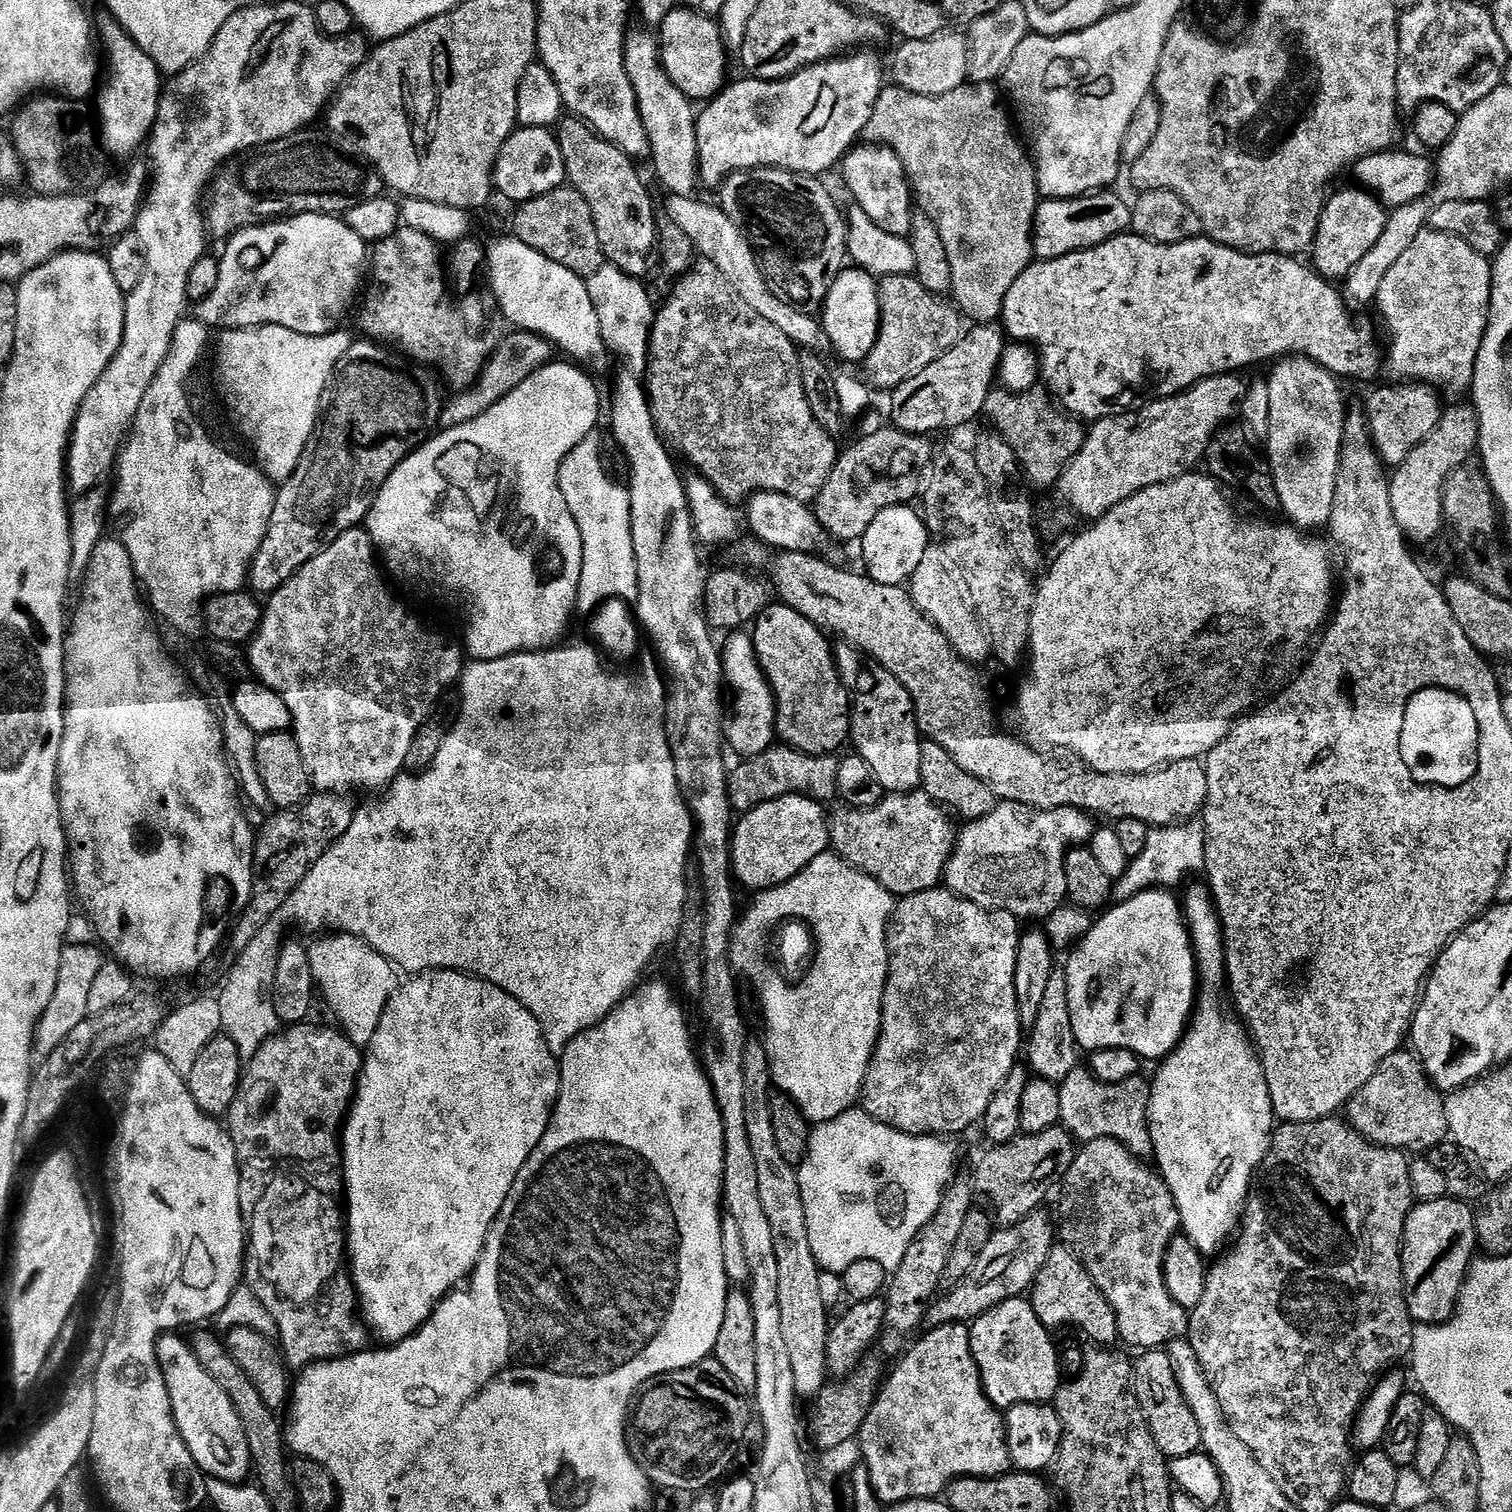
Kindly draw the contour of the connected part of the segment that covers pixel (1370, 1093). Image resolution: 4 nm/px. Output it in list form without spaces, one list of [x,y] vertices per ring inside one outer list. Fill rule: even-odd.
[[[1411,1051],[1390,1054],[1346,1105],[1347,1123],[1379,1148],[1432,1148],[1448,1136],[1444,1100]]]

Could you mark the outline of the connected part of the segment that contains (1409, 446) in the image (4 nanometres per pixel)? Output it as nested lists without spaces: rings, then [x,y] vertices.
[[[1396,382],[1393,388],[1380,388],[1368,400],[1366,419],[1372,446],[1385,465],[1402,463],[1438,426],[1442,415],[1439,400],[1424,382]]]

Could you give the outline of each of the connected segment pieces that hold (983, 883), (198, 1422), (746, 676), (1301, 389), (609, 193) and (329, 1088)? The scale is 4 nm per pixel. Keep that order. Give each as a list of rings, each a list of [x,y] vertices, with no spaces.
[[[1009,800],[997,803],[990,814],[963,827],[944,868],[947,891],[983,908],[1009,912],[1021,922],[1031,916],[1047,917],[1053,911],[1048,893],[1048,847],[1053,844],[1063,849],[1073,842],[1091,841],[1097,829],[1093,817],[1076,808],[1031,808]]]
[[[165,1334],[160,1337],[156,1343],[156,1357],[160,1363],[160,1368],[164,1372],[164,1381],[170,1394],[172,1403],[172,1417],[176,1423],[176,1429],[179,1430],[180,1436],[186,1442],[190,1454],[194,1458],[196,1467],[201,1473],[207,1474],[214,1480],[225,1480],[231,1484],[242,1484],[249,1479],[250,1473],[254,1468],[252,1451],[246,1438],[244,1423],[240,1421],[240,1415],[236,1412],[232,1399],[214,1382],[214,1378],[198,1362],[195,1351],[184,1340],[179,1340],[179,1335]]]
[[[740,630],[729,635],[728,649],[722,652],[723,669],[727,683],[732,683],[736,691],[736,717],[730,720],[730,748],[741,752],[741,757],[757,756],[773,747],[776,735],[776,697],[772,694],[772,687],[764,677],[760,662],[756,658],[756,647],[752,645],[751,635]]]
[[[1290,356],[1275,361],[1272,377],[1267,377],[1267,383],[1270,388],[1270,408],[1269,408],[1269,428],[1266,435],[1268,441],[1268,456],[1266,455],[1266,463],[1272,470],[1274,478],[1274,486],[1276,487],[1276,499],[1278,501],[1279,511],[1284,511],[1283,519],[1287,521],[1291,527],[1301,530],[1312,530],[1308,528],[1323,529],[1330,518],[1330,510],[1334,506],[1334,486],[1338,482],[1338,466],[1340,465],[1340,451],[1342,450],[1342,442],[1344,441],[1344,422],[1346,419],[1346,407],[1344,408],[1344,400],[1340,397],[1341,381],[1332,373],[1327,372],[1322,365],[1313,360],[1309,360],[1307,356]]]
[[[579,118],[561,119],[558,124],[558,139],[568,171],[567,183],[580,192],[592,207],[594,226],[598,230],[598,242],[604,251],[605,261],[631,276],[647,277],[647,272],[652,268],[652,247],[656,244],[656,216],[652,213],[652,196],[632,165],[635,164],[633,157],[618,150],[618,146],[614,146],[609,140],[604,140]]]
[[[305,1022],[295,1026],[288,1026],[283,1029],[281,1036],[273,1035],[266,1040],[264,1045],[256,1051],[247,1061],[242,1072],[240,1087],[236,1090],[234,1102],[230,1105],[226,1113],[226,1131],[231,1136],[236,1147],[236,1159],[243,1162],[248,1158],[256,1156],[281,1156],[285,1154],[307,1156],[308,1159],[318,1156],[328,1156],[331,1151],[341,1151],[342,1129],[346,1123],[346,1117],[352,1107],[352,1102],[356,1094],[356,1083],[360,1081],[360,1070],[364,1066],[364,1057],[361,1049],[349,1042],[343,1032],[332,1028],[319,1028],[313,1022]]]

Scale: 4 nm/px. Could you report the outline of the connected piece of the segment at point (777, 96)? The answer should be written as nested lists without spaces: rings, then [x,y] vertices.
[[[856,50],[851,54],[841,54],[830,60],[823,60],[820,64],[812,64],[793,76],[784,80],[758,80],[743,78],[736,80],[732,85],[716,93],[699,109],[696,118],[696,133],[698,134],[698,162],[700,163],[699,183],[708,188],[719,189],[724,181],[734,172],[748,172],[752,168],[781,168],[787,172],[800,172],[804,176],[819,177],[820,172],[828,172],[832,167],[839,165],[844,157],[852,151],[854,145],[863,137],[864,128],[870,122],[870,114],[874,114],[874,106],[880,97],[881,88],[886,84],[886,68],[880,65],[880,60],[872,50]]]

